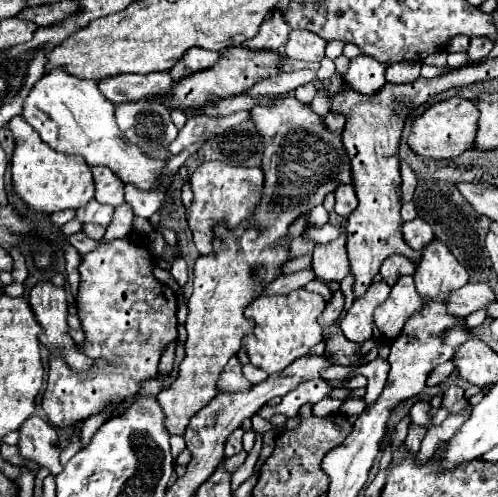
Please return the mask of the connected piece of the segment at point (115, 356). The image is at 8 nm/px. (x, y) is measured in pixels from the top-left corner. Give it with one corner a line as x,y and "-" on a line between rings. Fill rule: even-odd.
128,237
116,239
108,245
102,243
98,249
84,255
80,263
82,279
76,295
76,307
86,339
84,343
76,343
76,347
94,361
94,369
86,373
74,373
70,371
62,355
50,353
50,373
48,373
48,387
42,399
42,409
54,427
74,427
86,421
88,417
102,413
106,407
118,409
118,405
132,399
142,389
144,381
154,379
158,375
158,363
166,345
178,339
178,329
176,329
178,299
168,285
160,283
152,275
152,269
154,269
154,257
150,249
142,241
134,243

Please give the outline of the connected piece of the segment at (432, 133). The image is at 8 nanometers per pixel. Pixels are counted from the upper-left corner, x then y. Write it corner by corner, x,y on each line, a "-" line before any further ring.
450,97
446,101
430,105
420,117
414,119
412,131
408,135
408,145
414,153
430,159
446,159
446,157
458,157
466,149
472,147
476,137
476,119
480,113
476,111
476,105
468,99

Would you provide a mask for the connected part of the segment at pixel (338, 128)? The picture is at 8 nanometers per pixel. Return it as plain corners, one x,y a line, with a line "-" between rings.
328,113
326,115
326,125
328,125
328,129
332,131
332,133
342,133
342,129
344,129
344,123
346,123
346,117
342,115
342,113

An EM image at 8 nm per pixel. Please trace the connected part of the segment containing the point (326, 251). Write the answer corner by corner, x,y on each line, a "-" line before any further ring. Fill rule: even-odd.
344,233
326,245
316,245
312,269
322,283
340,283
350,273
350,261
346,255

